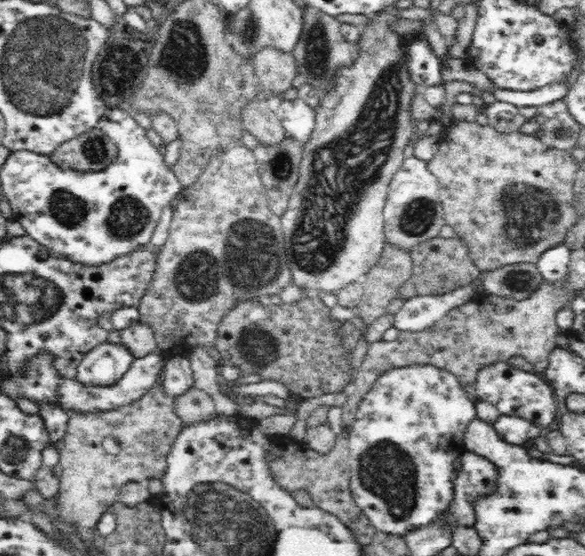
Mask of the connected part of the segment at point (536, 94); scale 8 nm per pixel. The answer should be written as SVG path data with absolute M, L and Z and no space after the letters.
M550 85L550 87L542 87L536 91L510 91L508 89L500 89L498 93L494 93L493 99L512 103L512 105L521 107L540 107L554 102L557 99L563 99L566 95L565 85Z

